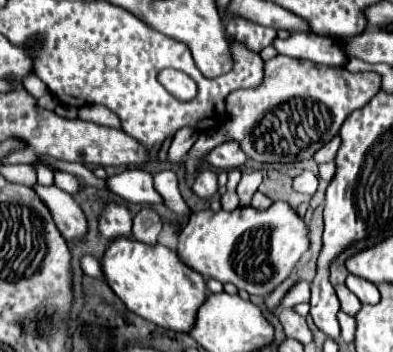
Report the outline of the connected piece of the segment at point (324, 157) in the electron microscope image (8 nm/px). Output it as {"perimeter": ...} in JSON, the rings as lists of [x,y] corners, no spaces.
{"perimeter":[[[335,136],[335,138],[331,138],[321,150],[317,150],[317,154],[313,156],[315,158],[315,162],[317,164],[323,164],[323,162],[331,162],[333,158],[335,158],[335,154],[337,154],[337,150],[339,150],[339,144],[341,144],[341,138],[339,136]]]}

